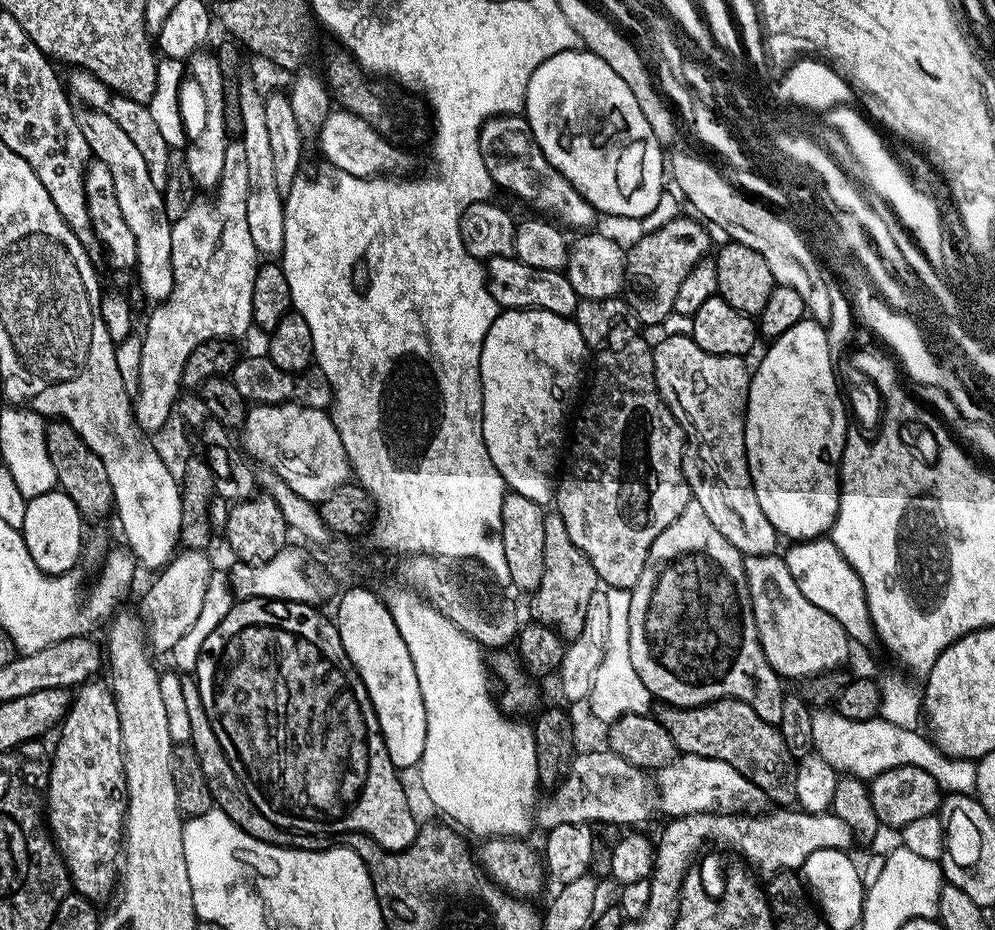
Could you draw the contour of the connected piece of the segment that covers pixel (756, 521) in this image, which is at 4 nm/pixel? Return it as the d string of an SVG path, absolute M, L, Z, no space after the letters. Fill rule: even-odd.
M688 334L666 337L660 345L655 345L654 355L656 358L656 388L660 391L660 396L670 404L675 404L675 402L678 404L677 409L685 416L687 427L690 430L702 432L694 437L695 442L702 442L702 446L694 446L694 448L708 450L712 462L716 462L714 468L720 472L722 482L726 486L724 506L728 508L728 512L740 514L738 518L744 518L744 520L740 520L742 528L746 528L746 534L742 536L744 542L733 542L732 545L744 556L773 555L777 551L778 533L770 522L770 518L766 518L766 514L762 514L762 506L758 506L758 494L754 490L754 482L750 478L748 459L746 458L746 418L748 417L750 368L744 365L745 361L741 357L719 356L702 350L702 346L694 343L691 335Z

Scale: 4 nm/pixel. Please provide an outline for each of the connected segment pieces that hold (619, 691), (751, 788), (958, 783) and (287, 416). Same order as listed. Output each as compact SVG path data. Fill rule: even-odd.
M609 587L605 589L605 592L606 604L609 607L607 648L603 652L602 663L598 666L589 701L594 715L609 724L627 713L649 713L654 697L646 690L645 684L639 678L638 672L634 670L634 664L630 659L629 614L632 593L629 589Z
M685 756L659 769L654 776L654 791L658 797L658 808L668 818L679 818L710 812L713 814L760 814L765 811L766 797L754 782L750 782L734 766L714 758Z
M816 710L812 714L812 742L815 751L837 773L856 776L859 780L870 782L878 774L886 770L894 770L902 766L918 766L918 770L926 770L934 782L948 794L971 796L976 790L976 764L957 756L948 756L941 752L927 735L920 736L917 730L906 730L902 726L894 726L894 722L886 722L882 718L854 722L850 718L842 718L835 710Z
M285 402L283 404L258 404L247 409L242 427L242 448L253 461L269 467L283 478L295 494L311 501L325 500L339 484L350 480L348 455L342 446L342 438L336 429L336 421L322 408L310 408L303 402Z

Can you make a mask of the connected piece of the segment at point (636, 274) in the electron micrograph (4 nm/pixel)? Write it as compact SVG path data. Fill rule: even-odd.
M680 214L661 229L641 235L640 241L632 249L629 247L624 257L628 307L631 315L644 324L660 324L668 315L673 315L678 286L690 279L694 266L701 263L708 252L709 229L699 219L687 220L684 216Z

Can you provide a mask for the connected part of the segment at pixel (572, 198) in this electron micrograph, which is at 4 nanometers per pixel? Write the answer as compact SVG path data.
M497 114L484 121L480 128L480 150L486 170L497 189L505 188L510 195L525 200L530 207L541 208L544 211L541 213L557 221L564 220L565 229L588 230L595 225L592 223L598 219L596 209L586 202L586 198L582 198L582 194L578 194L578 190L574 190L570 181L554 170L554 166L550 166L546 154L542 154L532 137L528 121L523 115Z

